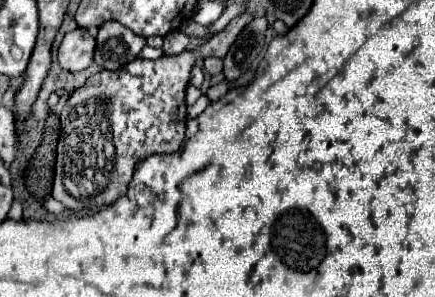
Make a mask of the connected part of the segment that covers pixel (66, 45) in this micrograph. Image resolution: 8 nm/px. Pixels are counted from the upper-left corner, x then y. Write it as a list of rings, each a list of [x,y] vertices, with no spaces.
[[[77,28],[63,38],[59,48],[59,64],[63,70],[81,72],[93,64],[93,54],[95,38],[91,38],[87,30]]]

